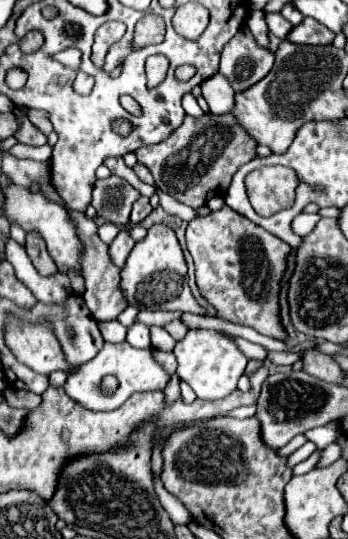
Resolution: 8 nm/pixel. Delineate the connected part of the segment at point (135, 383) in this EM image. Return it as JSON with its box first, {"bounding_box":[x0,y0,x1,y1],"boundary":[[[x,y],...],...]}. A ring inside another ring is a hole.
{"bounding_box":[64,342,170,411],"boundary":[[[106,342],[104,348],[90,362],[74,368],[74,372],[68,376],[68,380],[64,384],[64,390],[66,390],[66,394],[70,394],[70,398],[74,398],[76,402],[86,406],[88,410],[110,411],[120,407],[134,392],[162,391],[169,380],[170,375],[154,360],[150,348],[132,348],[128,342],[122,342],[122,344],[108,344]],[[108,374],[114,374],[120,380],[120,384],[112,394],[106,396],[100,382]]]}

